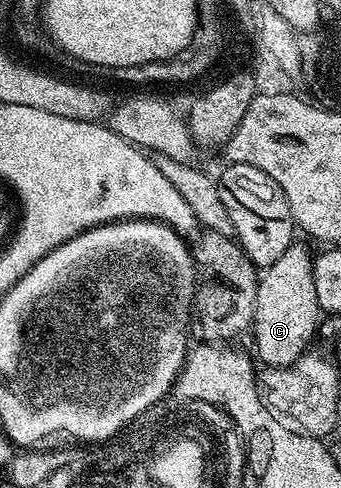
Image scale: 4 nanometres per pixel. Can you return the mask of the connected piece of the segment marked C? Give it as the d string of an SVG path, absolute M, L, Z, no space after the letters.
M293 243L268 269L262 270L253 296L253 319L250 324L255 328L254 356L263 360L264 366L280 369L291 365L303 353L308 352L311 340L316 339L320 328L321 314L317 303L317 291L313 284L313 253L300 243Z

